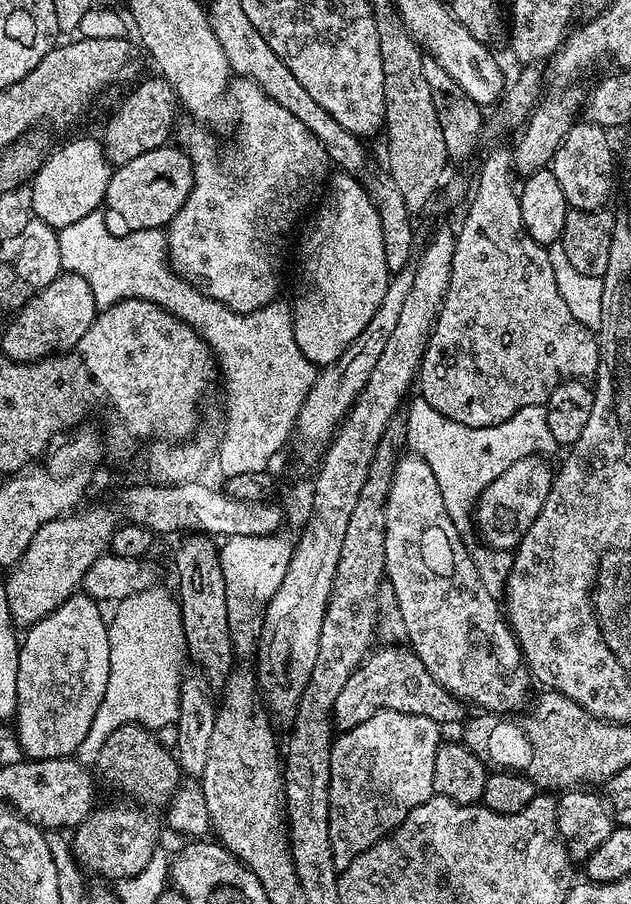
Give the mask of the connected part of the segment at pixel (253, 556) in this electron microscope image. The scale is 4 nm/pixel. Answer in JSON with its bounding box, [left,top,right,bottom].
[219,535,293,657]

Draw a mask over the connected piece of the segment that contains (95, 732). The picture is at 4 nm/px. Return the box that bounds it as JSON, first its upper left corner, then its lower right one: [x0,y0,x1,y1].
[75,586,186,766]

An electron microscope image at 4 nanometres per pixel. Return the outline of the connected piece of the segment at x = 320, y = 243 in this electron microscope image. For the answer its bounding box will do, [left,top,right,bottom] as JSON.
[292,174,390,366]

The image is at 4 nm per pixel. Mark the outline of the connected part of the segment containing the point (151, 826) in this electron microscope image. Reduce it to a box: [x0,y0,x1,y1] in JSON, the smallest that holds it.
[70,808,160,882]

